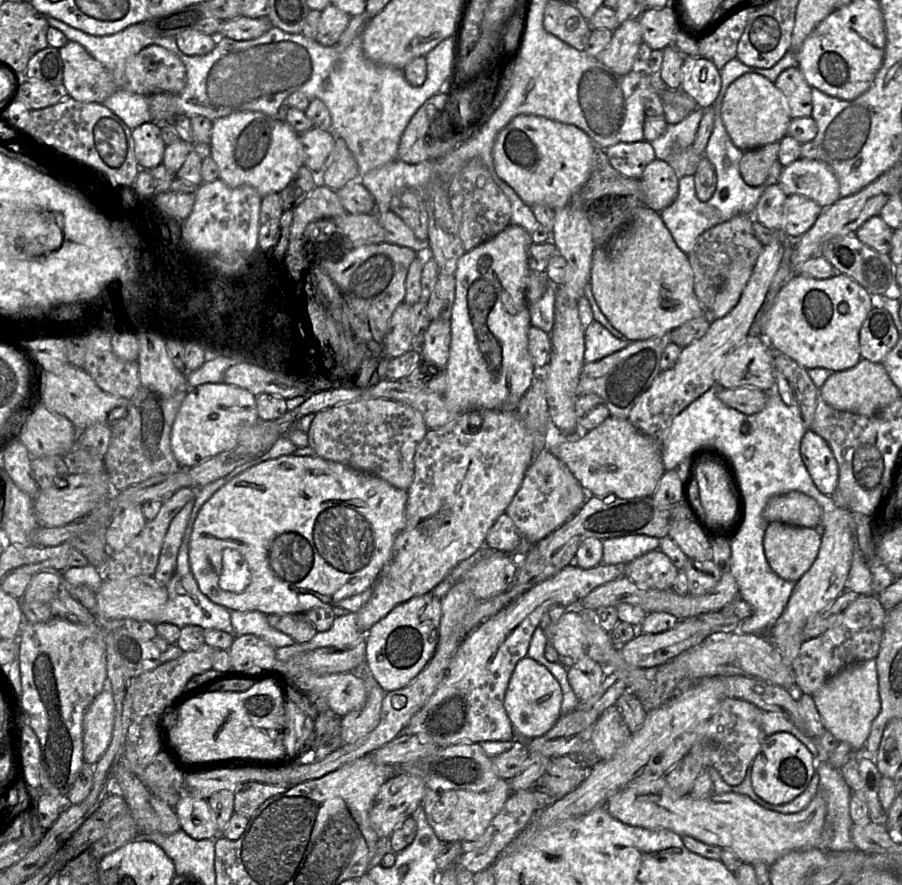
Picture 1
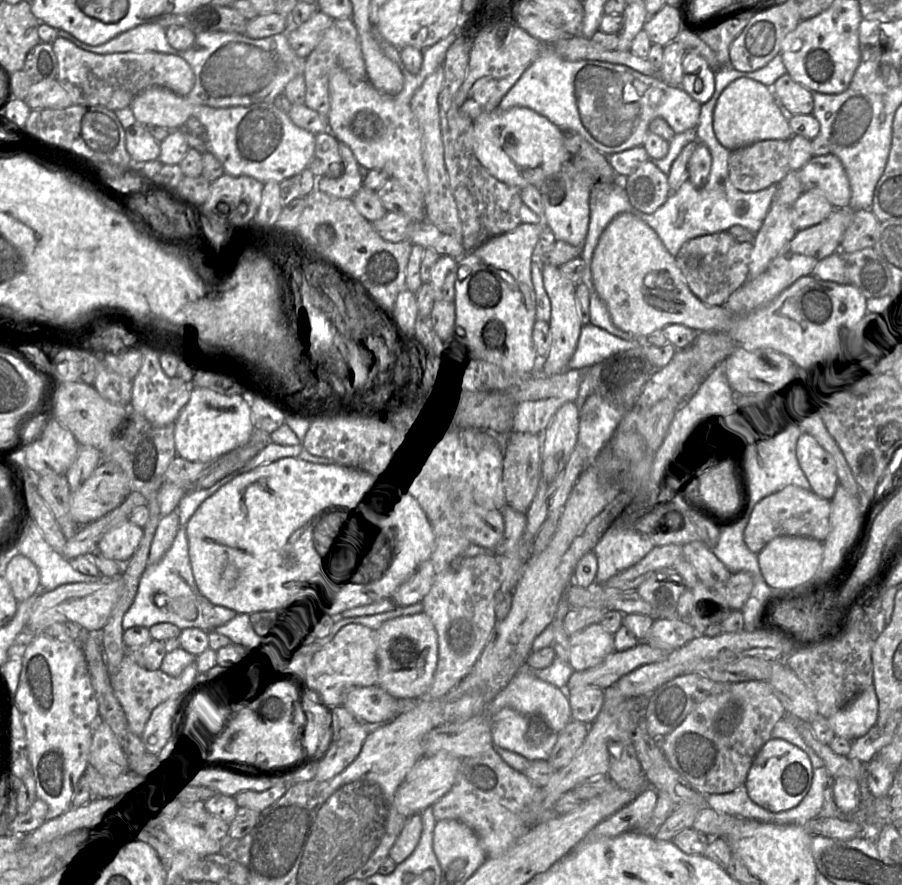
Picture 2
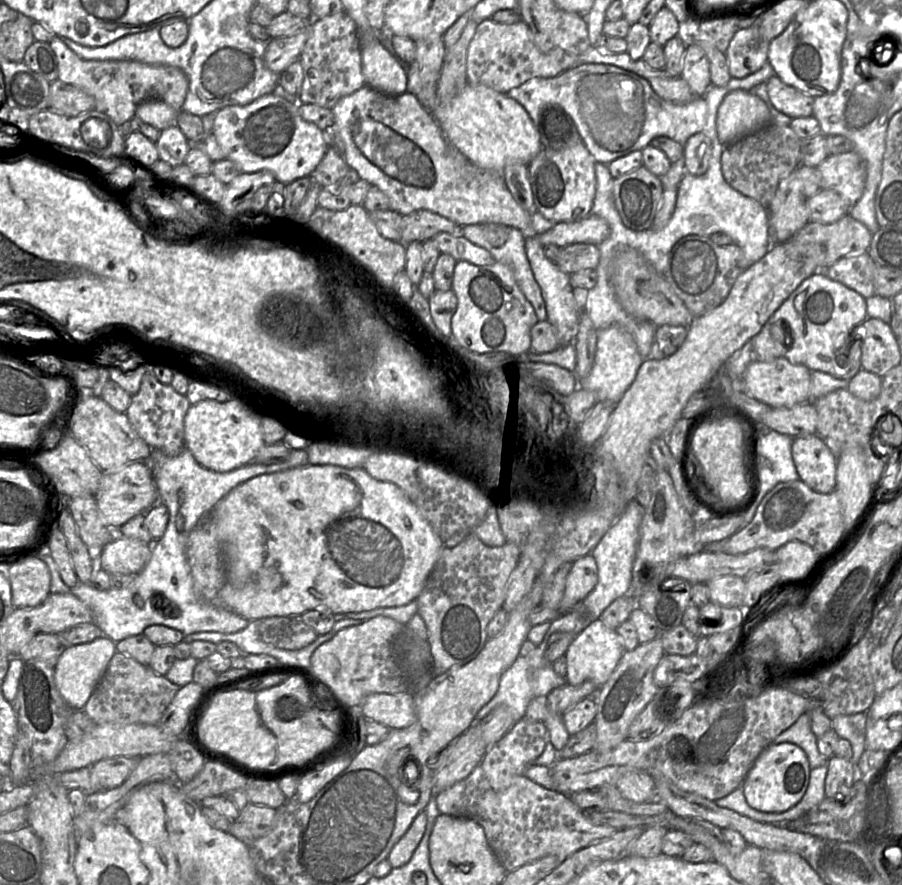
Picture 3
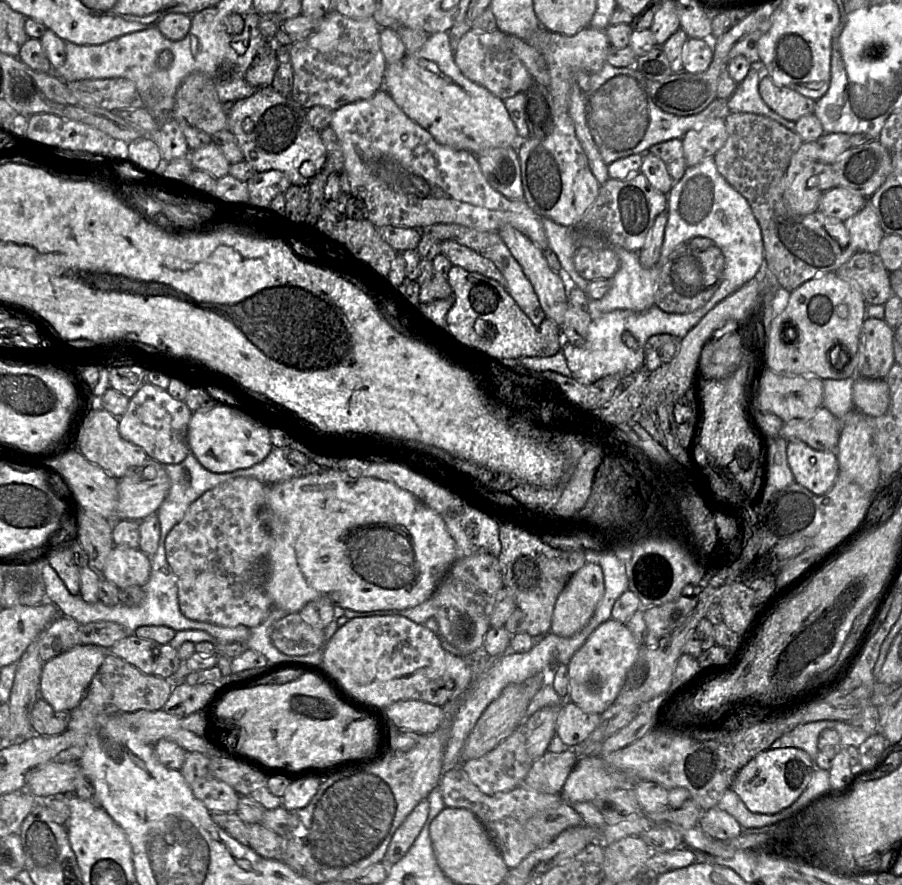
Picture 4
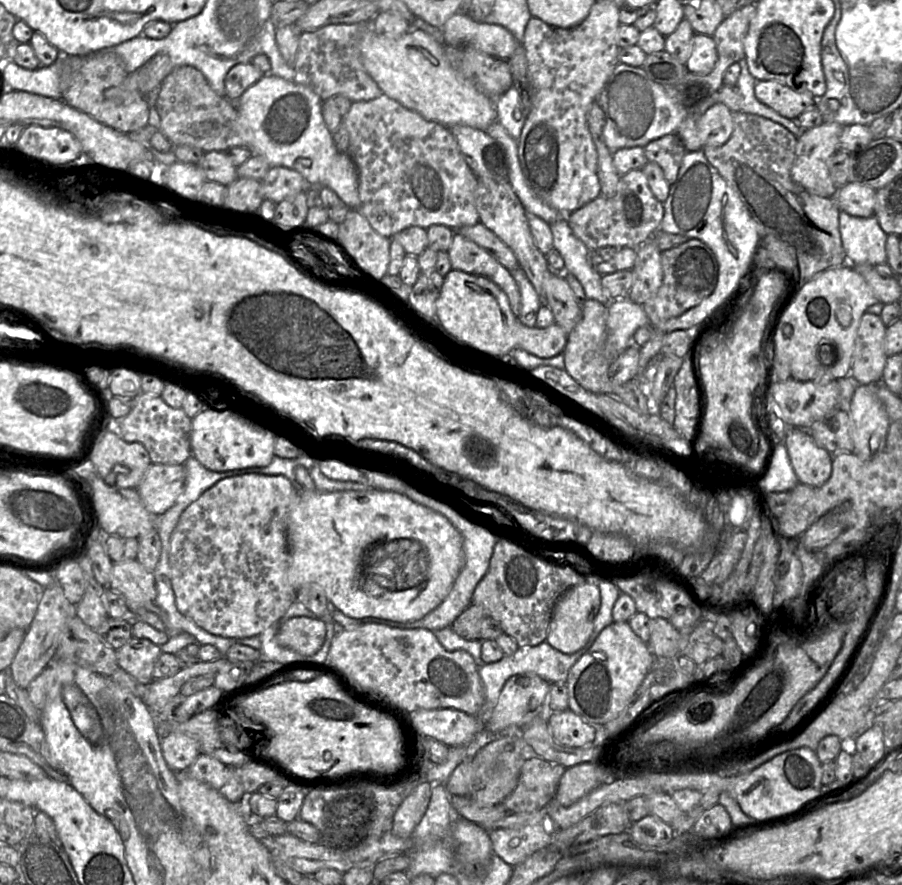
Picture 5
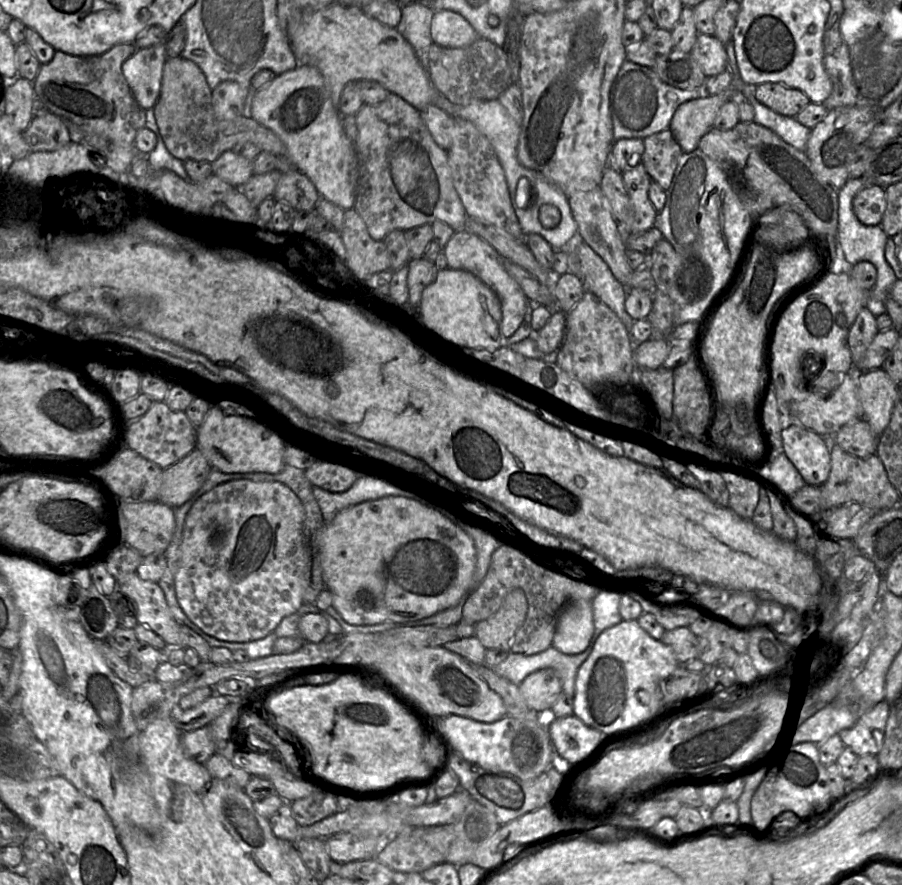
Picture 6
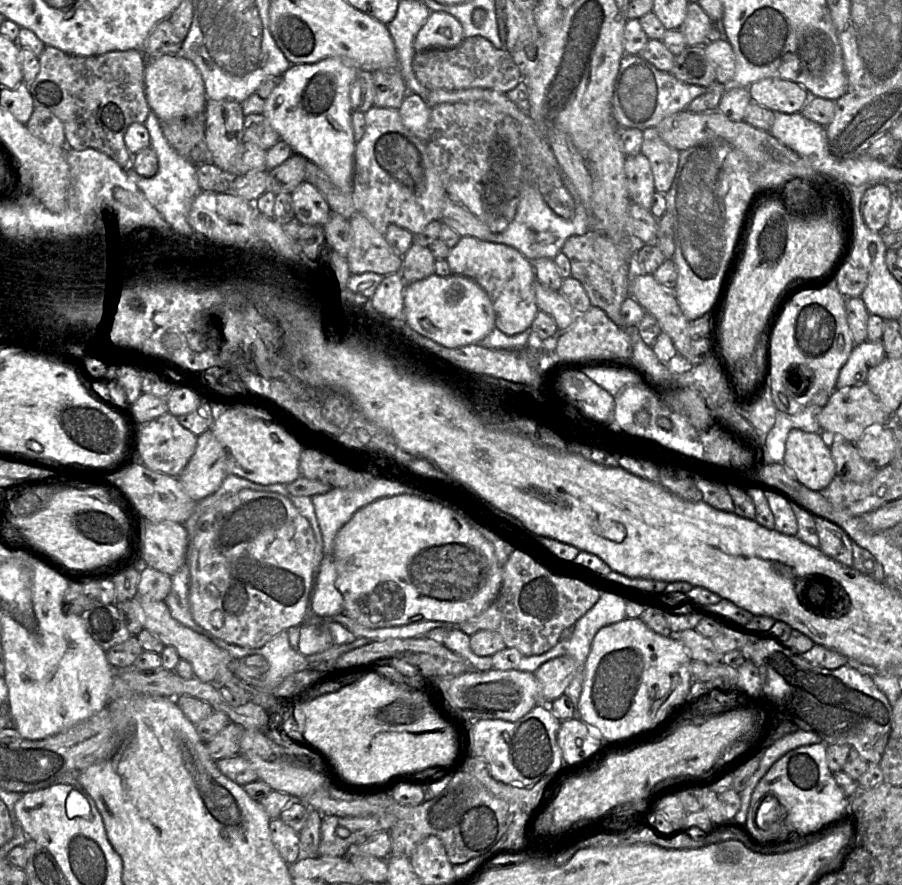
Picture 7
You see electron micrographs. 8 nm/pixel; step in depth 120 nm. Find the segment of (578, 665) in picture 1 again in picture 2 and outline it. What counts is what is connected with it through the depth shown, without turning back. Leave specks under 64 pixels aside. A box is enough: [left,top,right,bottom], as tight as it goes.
[569,686,604,724]

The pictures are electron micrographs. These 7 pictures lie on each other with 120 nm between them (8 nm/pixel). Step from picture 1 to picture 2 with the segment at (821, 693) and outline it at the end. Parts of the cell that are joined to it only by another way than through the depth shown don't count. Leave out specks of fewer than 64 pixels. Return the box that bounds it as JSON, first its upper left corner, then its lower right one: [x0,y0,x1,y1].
[828,684,878,741]

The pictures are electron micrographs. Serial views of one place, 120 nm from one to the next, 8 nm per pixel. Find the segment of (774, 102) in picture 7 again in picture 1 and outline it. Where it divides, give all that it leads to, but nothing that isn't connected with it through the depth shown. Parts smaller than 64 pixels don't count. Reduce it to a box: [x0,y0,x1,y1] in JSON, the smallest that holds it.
[774,66,812,119]

